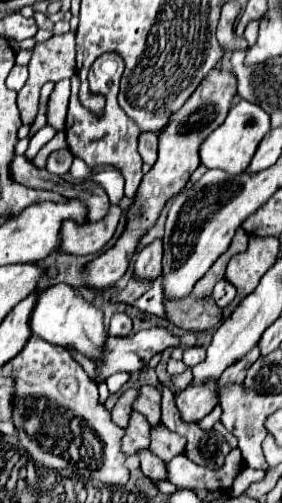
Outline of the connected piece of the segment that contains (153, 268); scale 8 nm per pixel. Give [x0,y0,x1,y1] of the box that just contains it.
[132,240,162,280]

